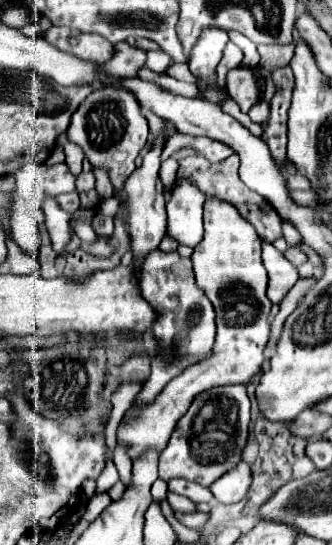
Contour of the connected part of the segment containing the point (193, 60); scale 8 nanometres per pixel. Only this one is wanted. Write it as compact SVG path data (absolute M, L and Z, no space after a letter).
M217 28L203 30L191 50L191 58L189 58L191 72L203 80L211 80L215 76L215 68L221 60L227 42L229 36L225 30L217 30Z

